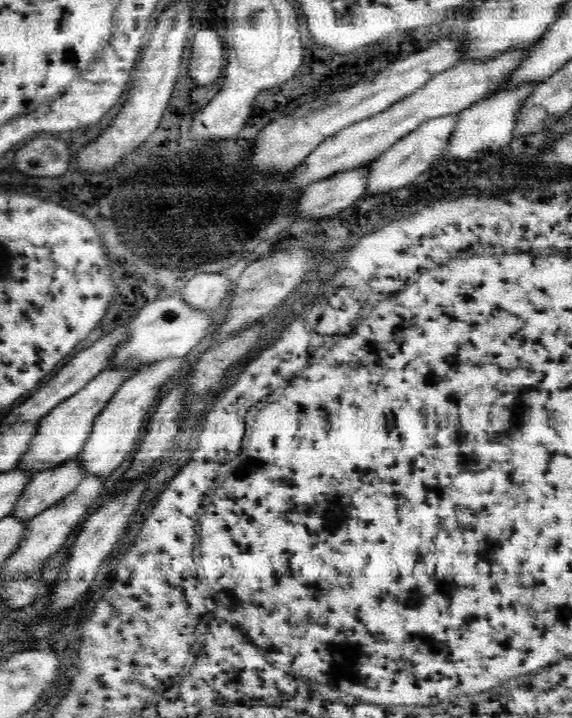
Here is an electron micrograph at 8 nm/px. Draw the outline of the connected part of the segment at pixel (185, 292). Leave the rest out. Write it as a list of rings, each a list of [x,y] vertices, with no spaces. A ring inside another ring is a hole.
[[[225,273],[200,274],[186,281],[181,290],[181,301],[200,312],[213,312],[231,292]]]

